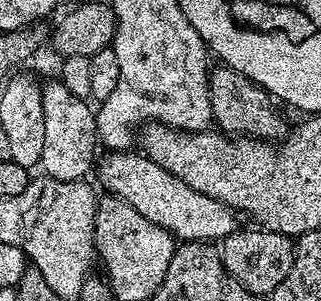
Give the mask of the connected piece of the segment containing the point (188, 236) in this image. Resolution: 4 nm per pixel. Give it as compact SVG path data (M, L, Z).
M134 150L111 151L107 156L100 158L97 163L97 171L99 167L99 183L108 195L116 195L117 198L123 199L126 203L131 203L133 209L137 209L137 213L141 213L141 217L149 217L149 221L153 221L155 225L161 225L161 229L165 229L170 235L174 235L179 241L222 241L222 239L235 230L237 230L236 212L227 207L221 201L217 201L213 197L205 197L205 193L197 193L197 189L189 189L189 185L185 185L185 181L181 181L179 177L173 177L173 173L169 173L165 169L161 169L161 165L157 165L151 159L142 153L136 153Z

